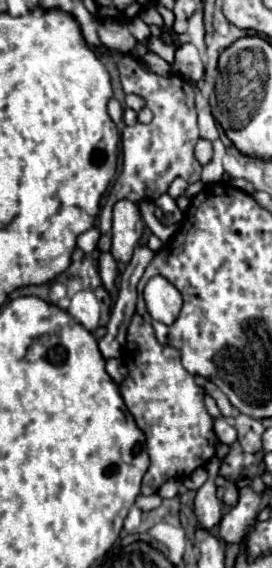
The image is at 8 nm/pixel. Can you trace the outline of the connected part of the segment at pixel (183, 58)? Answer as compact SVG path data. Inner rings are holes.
M194 44L180 46L180 50L176 52L176 64L172 66L172 72L178 76L184 76L184 80L192 82L192 86L196 88L196 80L204 76L204 68L202 68L202 60Z

